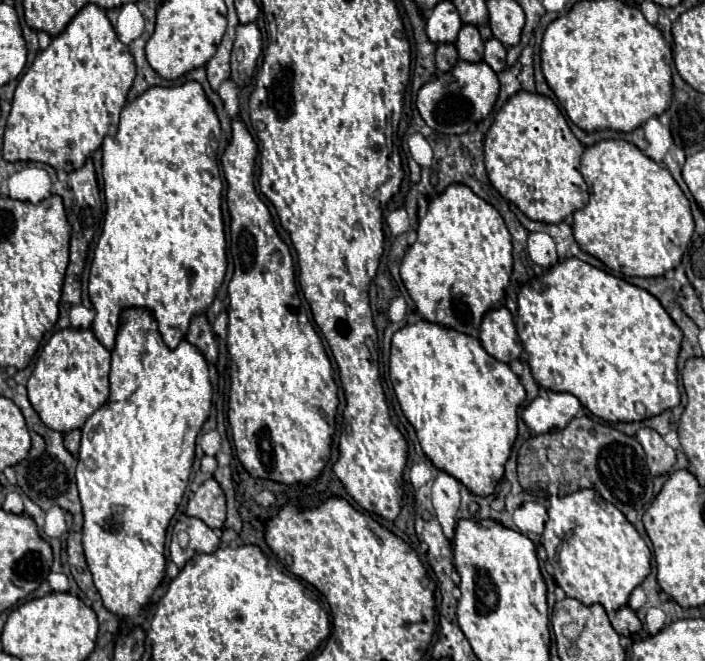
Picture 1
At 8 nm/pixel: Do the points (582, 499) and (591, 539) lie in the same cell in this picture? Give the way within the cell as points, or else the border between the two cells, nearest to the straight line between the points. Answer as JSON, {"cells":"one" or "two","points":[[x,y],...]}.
{"cells":"one","points":[[586,519]]}

